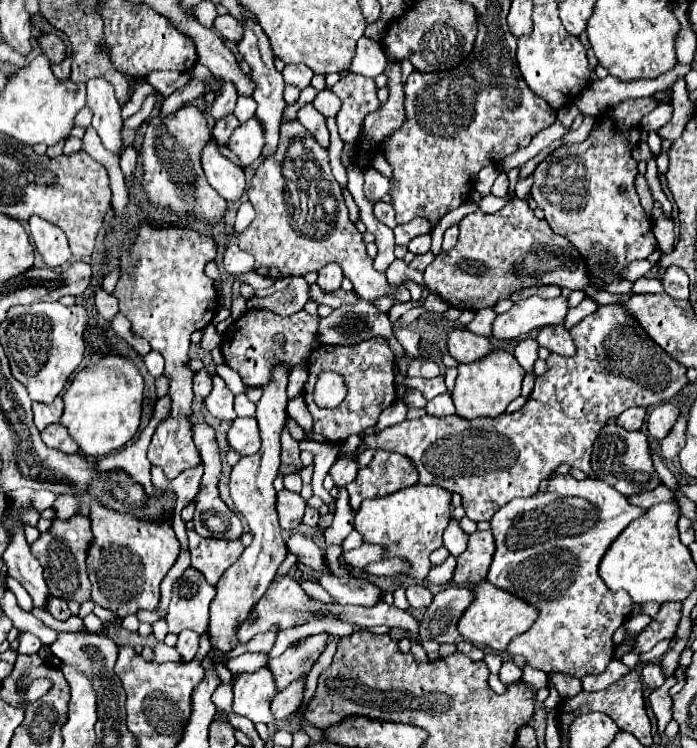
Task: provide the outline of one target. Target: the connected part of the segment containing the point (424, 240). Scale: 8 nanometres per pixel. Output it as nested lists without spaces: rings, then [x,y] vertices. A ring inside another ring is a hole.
[[[422,234],[422,236],[418,236],[416,240],[412,240],[408,244],[408,250],[414,252],[414,254],[424,254],[424,252],[430,250],[430,242],[432,242],[432,236],[430,234]]]

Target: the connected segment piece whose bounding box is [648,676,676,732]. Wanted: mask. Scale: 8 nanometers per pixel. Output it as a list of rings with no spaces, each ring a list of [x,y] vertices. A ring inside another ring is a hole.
[[[670,676],[670,678],[666,680],[664,688],[658,688],[656,692],[652,692],[652,694],[648,696],[650,706],[652,706],[652,710],[654,710],[654,716],[656,716],[656,720],[658,720],[658,730],[660,730],[660,732],[664,732],[666,724],[672,720],[672,698],[670,698],[668,690],[670,690],[670,686],[674,686],[674,684],[676,684],[676,680],[674,680],[674,676]]]

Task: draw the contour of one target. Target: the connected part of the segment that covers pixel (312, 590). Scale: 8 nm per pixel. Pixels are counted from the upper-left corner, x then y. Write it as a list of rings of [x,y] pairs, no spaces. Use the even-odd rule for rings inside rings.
[[[305,581],[301,584],[302,589],[311,597],[325,604],[335,604],[331,596],[320,586],[318,582]]]

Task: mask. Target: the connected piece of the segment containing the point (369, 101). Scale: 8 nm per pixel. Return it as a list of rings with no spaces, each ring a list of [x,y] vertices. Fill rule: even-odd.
[[[348,72],[332,88],[332,92],[342,100],[342,108],[336,114],[340,138],[348,144],[354,144],[356,136],[360,136],[360,124],[364,116],[382,106],[376,96],[376,82],[374,78]]]

